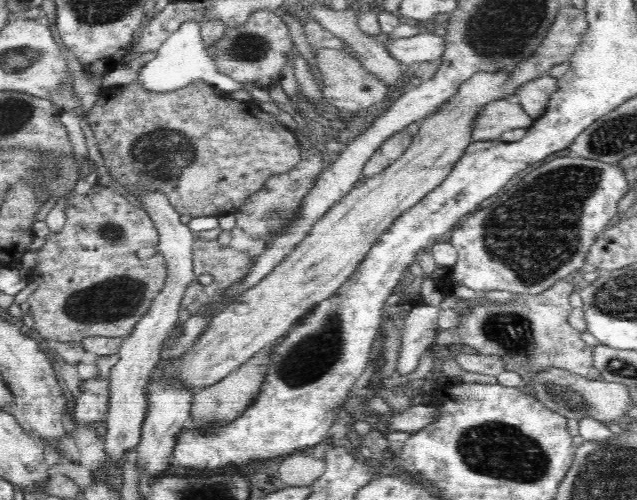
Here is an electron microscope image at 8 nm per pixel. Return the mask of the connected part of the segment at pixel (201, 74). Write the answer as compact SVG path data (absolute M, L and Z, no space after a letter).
M194 20L183 22L179 30L173 34L156 50L156 56L143 66L140 66L136 82L141 85L143 90L149 92L173 92L177 88L183 88L191 82L206 82L217 87L227 95L235 90L243 89L243 83L233 80L230 76L219 72L215 66L215 60L209 55L201 39L201 24Z

